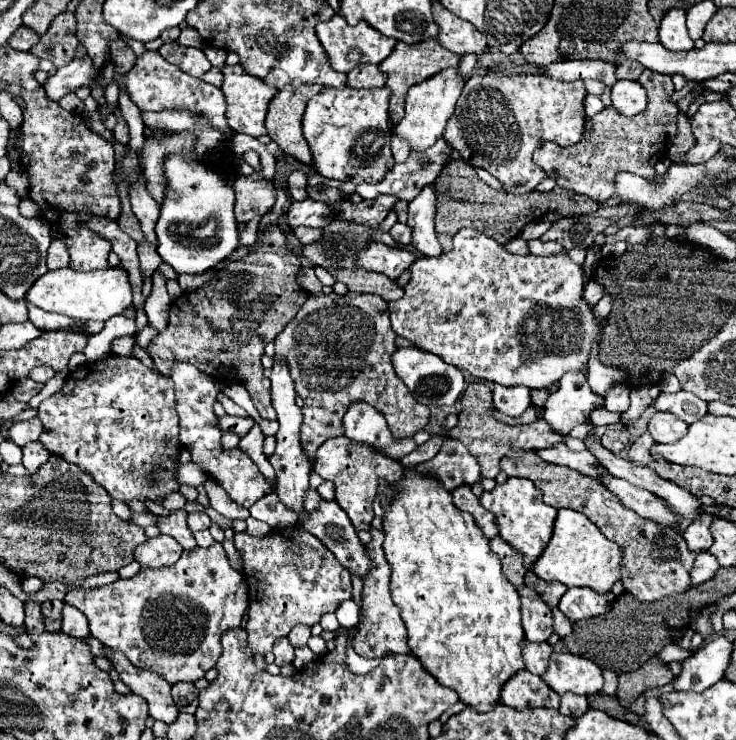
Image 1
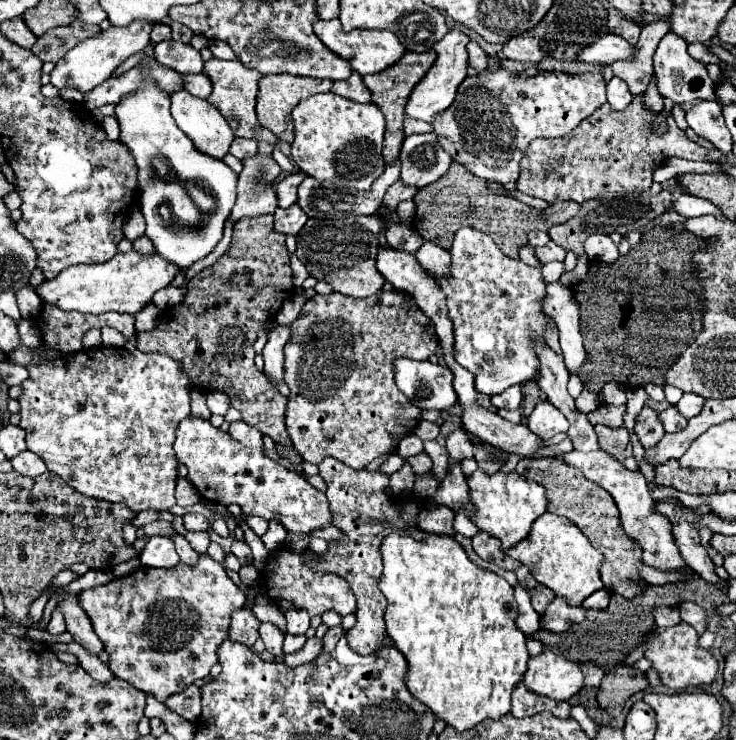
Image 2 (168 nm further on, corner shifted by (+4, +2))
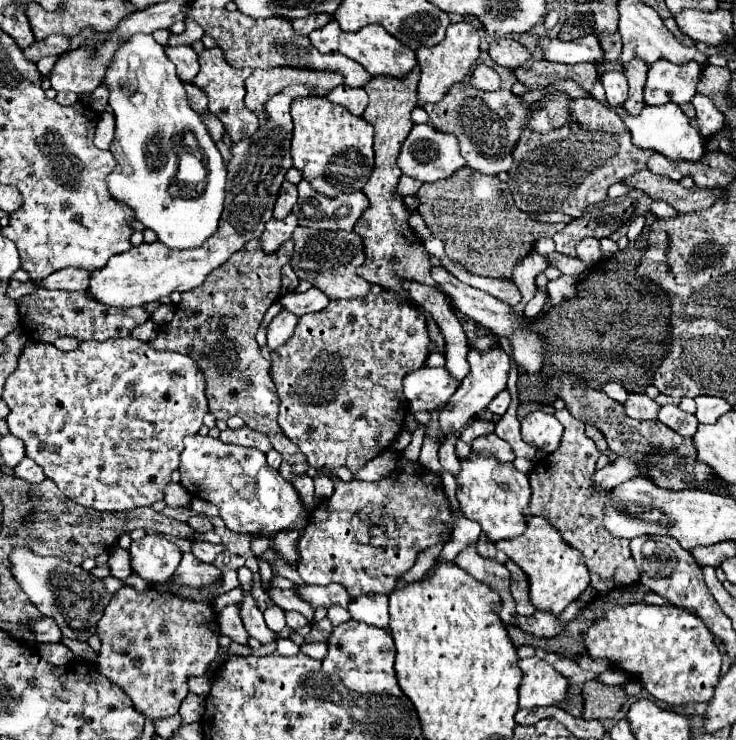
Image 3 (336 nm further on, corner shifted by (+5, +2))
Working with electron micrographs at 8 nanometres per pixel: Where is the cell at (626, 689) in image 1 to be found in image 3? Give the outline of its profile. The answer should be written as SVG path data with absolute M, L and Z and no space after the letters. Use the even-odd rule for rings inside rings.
M599 681L583 683L583 719L613 719L621 705L627 701L627 695L621 687L609 687Z

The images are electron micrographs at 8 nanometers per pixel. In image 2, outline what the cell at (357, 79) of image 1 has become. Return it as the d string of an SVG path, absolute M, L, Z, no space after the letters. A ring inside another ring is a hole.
M352 73L352 75L350 75L348 79L344 79L344 81L334 81L332 91L338 93L338 95L342 95L342 97L354 99L354 101L358 101L358 103L368 103L368 101L370 101L370 95L372 95L372 93L366 89L360 73Z

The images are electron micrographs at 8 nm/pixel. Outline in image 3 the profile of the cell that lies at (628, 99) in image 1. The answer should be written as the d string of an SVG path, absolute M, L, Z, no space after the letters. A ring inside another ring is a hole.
M611 71L601 77L601 83L607 93L607 101L613 105L623 105L627 99L627 77L621 71Z

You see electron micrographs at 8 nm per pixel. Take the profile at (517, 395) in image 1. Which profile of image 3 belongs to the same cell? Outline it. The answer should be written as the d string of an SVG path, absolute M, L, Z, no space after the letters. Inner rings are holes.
M505 389L505 391L501 391L501 393L489 403L487 409L489 409L491 413L495 413L495 415L503 415L503 413L507 411L509 403L511 403L511 395L509 395L509 391Z

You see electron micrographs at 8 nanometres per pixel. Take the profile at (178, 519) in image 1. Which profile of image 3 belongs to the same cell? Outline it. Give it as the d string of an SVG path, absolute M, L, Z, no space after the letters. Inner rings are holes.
M183 553L183 559L173 577L177 579L177 585L189 585L191 589L195 589L201 585L213 585L213 581L221 577L221 569L197 561L191 553Z

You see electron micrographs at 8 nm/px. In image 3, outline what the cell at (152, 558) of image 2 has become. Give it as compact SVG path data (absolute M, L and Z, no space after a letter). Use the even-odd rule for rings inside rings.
M145 535L143 539L131 543L129 555L125 549L113 547L109 559L111 563L129 563L131 559L131 569L141 579L149 585L159 585L173 577L181 561L181 551L165 535Z

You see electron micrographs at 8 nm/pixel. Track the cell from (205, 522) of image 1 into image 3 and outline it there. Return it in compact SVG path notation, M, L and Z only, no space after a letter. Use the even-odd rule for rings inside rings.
M193 515L189 521L189 527L197 533L205 533L205 531L213 531L213 525L211 525L211 519L205 517L205 515Z

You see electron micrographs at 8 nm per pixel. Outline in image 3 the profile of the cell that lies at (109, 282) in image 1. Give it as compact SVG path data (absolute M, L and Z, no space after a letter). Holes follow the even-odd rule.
M291 85L283 91L269 97L265 103L267 117L261 121L257 133L239 141L231 147L231 161L227 165L227 187L225 187L225 207L219 221L219 229L201 249L169 249L155 243L143 243L139 247L131 247L125 253L113 255L103 269L91 273L89 279L89 293L111 307L143 307L151 301L159 301L173 291L189 291L199 287L205 277L223 265L233 253L237 253L247 241L259 239L265 223L273 217L273 207L277 201L277 193L281 183L285 181L285 173L293 167L293 159L289 153L291 135L293 135L293 121L289 115L291 103L299 97L313 97L317 95L315 89L305 85Z

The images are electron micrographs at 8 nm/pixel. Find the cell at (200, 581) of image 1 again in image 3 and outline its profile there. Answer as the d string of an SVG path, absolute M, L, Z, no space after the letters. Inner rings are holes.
M175 581L167 585L149 585L147 593L137 593L129 585L121 587L107 605L101 621L97 623L97 635L101 637L101 651L97 657L97 669L109 681L115 681L133 701L133 707L143 713L143 717L157 721L171 717L179 711L181 701L187 697L189 677L205 675L209 663L219 651L219 627L213 613L213 599L209 591L217 589L219 583L203 589L179 587Z

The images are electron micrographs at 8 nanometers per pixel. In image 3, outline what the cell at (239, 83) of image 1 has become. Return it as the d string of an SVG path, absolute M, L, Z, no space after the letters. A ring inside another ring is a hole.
M211 47L205 49L203 53L199 53L199 63L201 63L201 71L197 73L197 77L193 79L193 83L203 89L207 93L209 99L209 111L219 117L219 121L225 125L225 129L229 131L233 141L241 141L245 137L249 137L251 133L257 131L259 127L259 119L253 111L249 111L243 103L245 97L245 79L251 75L251 69L235 69L229 63L225 63L223 59L223 51L219 47Z

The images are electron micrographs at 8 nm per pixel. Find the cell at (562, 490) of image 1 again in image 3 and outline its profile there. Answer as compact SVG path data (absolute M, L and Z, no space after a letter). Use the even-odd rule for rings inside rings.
M565 409L557 411L555 417L565 427L565 433L559 449L551 453L547 459L537 461L533 471L529 473L531 499L525 513L545 517L551 525L555 525L555 529L561 533L567 545L583 553L589 571L597 573L599 577L613 579L617 565L631 557L631 549L629 549L629 539L613 537L601 525L603 507L605 501L609 501L609 493L607 491L597 493L591 489L591 475L595 473L595 463L601 453L597 451L595 443L585 435L585 423L575 419Z

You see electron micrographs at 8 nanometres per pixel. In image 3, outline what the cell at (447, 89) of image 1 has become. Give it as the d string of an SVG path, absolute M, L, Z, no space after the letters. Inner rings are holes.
M451 23L447 29L445 39L435 45L435 47L421 47L417 49L417 65L421 69L421 81L419 81L419 107L425 103L437 103L439 99L445 97L449 87L453 83L459 83L465 79L467 73L475 67L475 61L479 57L479 45L481 45L481 35L477 29L467 23Z

